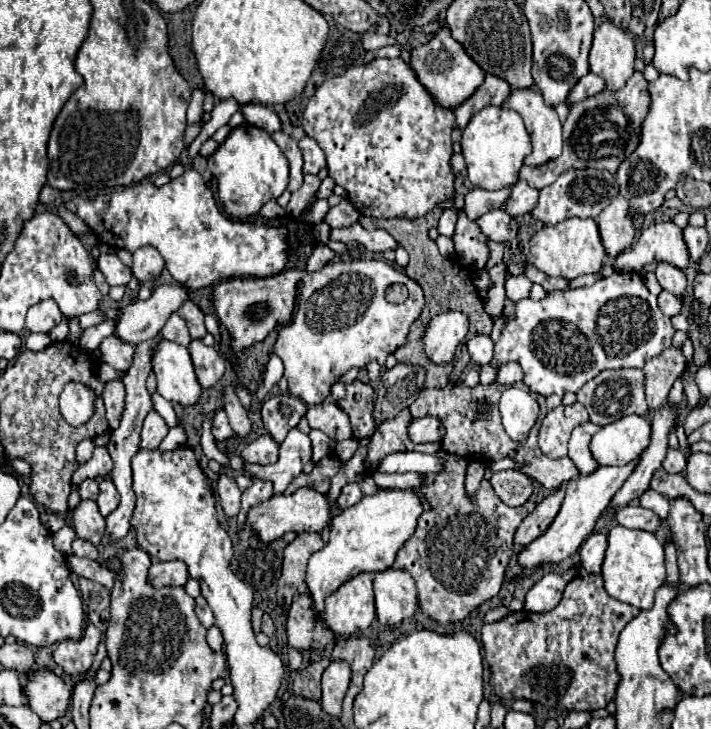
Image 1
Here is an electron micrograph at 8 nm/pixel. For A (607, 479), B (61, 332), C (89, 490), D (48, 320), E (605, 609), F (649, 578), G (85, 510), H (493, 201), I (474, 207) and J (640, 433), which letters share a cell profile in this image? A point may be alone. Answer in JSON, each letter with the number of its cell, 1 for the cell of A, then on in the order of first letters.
{"A":1,"B":2,"C":3,"D":4,"E":5,"F":6,"G":7,"H":8,"I":8,"J":9}

